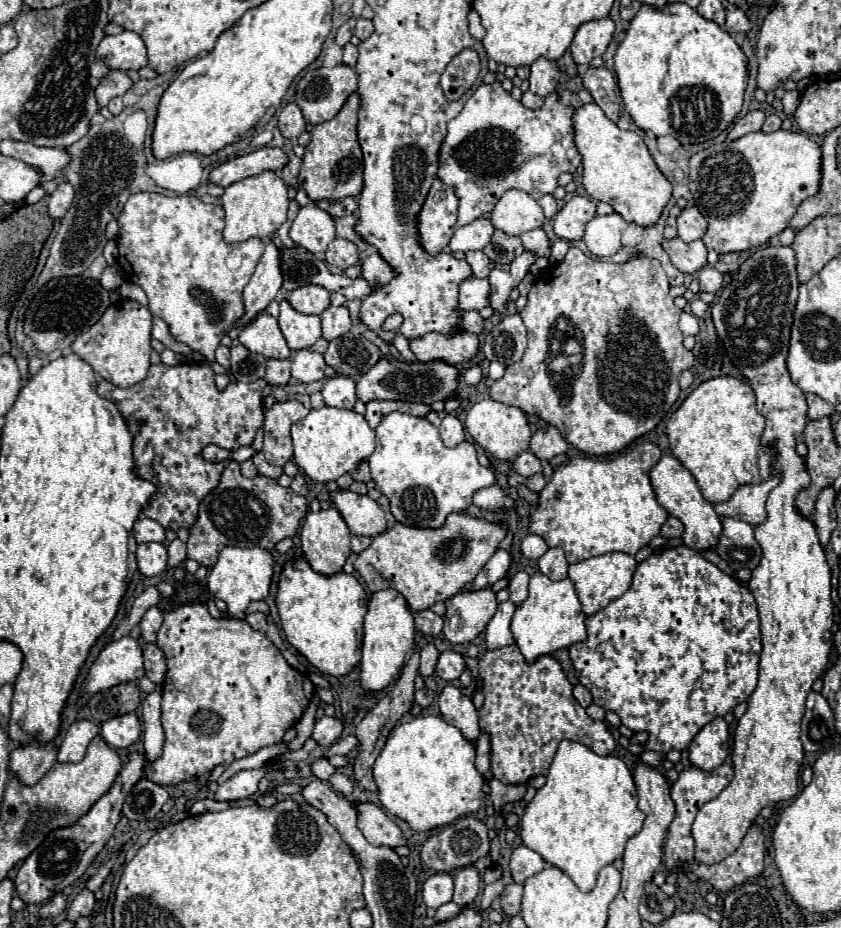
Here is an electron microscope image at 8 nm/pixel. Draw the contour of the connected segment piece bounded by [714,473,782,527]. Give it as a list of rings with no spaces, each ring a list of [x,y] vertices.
[[[776,473],[764,483],[742,485],[734,491],[734,495],[728,501],[716,503],[714,511],[722,517],[740,519],[740,521],[746,521],[756,527],[766,521],[766,509],[764,509],[766,497],[780,483],[780,479],[782,479],[782,473]]]

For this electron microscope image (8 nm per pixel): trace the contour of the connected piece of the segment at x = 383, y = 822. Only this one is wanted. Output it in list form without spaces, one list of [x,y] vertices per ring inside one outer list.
[[[356,803],[358,807],[358,827],[370,843],[386,845],[386,847],[400,847],[406,845],[406,837],[400,827],[376,805],[372,803]]]

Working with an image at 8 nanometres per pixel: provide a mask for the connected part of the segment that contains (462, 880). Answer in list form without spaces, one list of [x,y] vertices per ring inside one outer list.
[[[466,865],[454,873],[454,903],[460,907],[470,905],[480,889],[480,877],[478,869],[474,865]]]

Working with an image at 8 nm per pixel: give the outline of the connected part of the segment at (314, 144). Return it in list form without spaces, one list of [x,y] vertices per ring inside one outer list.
[[[352,93],[340,113],[328,123],[314,127],[312,141],[306,147],[302,169],[298,175],[298,187],[306,191],[312,201],[340,201],[344,197],[356,197],[362,191],[362,151],[356,137],[358,121],[358,93]]]

